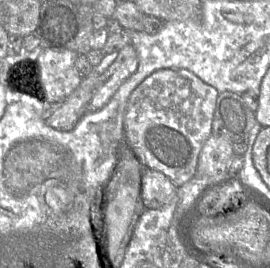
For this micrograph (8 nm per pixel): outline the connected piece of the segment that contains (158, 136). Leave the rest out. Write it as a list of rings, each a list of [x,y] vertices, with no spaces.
[[[160,69],[142,81],[128,100],[124,139],[143,168],[161,172],[177,187],[193,178],[202,147],[212,135],[218,94],[186,69]]]

